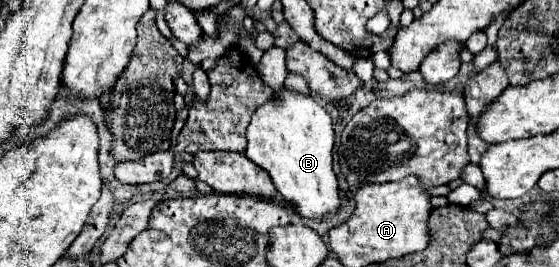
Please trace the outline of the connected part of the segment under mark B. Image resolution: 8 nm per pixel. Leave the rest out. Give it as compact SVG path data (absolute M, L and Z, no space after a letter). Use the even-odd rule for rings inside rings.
M285 88L253 114L243 156L269 172L275 188L299 218L327 220L343 208L337 174L333 170L333 144L335 130L331 116L313 98L293 94Z

